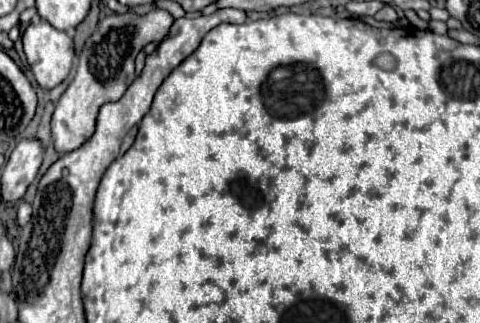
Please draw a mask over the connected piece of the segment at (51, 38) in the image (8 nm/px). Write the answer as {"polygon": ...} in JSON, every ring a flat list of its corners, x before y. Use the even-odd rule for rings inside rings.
{"polygon":[[35,21,23,33,23,49,41,89,53,89,67,79,75,59,69,33,51,27,47,21]]}

